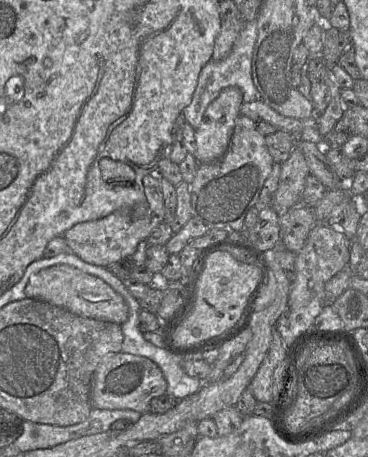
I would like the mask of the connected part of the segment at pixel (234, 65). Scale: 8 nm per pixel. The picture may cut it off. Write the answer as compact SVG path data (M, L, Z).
M255 20L246 22L238 38L233 44L230 54L223 60L211 60L201 69L191 102L182 110L186 122L196 129L202 121L203 114L208 105L218 97L226 87L238 87L243 94L244 102L261 100L252 79L252 56L257 40L257 23Z

